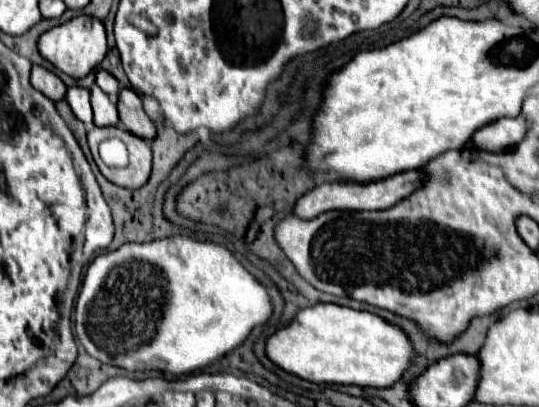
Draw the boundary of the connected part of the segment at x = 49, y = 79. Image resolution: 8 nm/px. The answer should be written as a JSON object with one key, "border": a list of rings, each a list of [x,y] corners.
{"border":[[[34,66],[34,68],[32,68],[30,84],[32,84],[36,90],[40,90],[42,94],[46,94],[48,98],[52,98],[54,102],[60,100],[60,98],[64,98],[64,94],[66,94],[64,82],[62,82],[54,72],[50,72],[50,70],[42,68],[42,66]]]}

